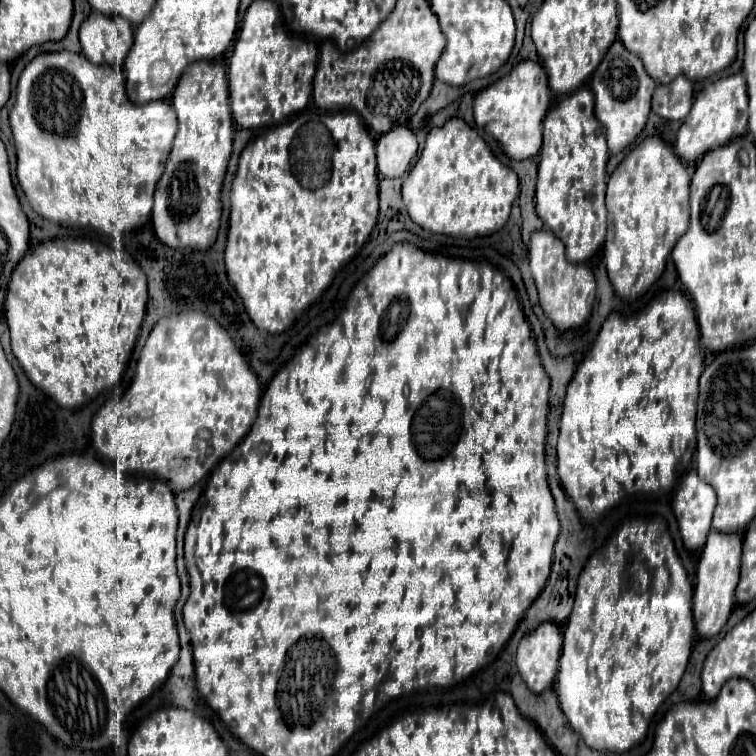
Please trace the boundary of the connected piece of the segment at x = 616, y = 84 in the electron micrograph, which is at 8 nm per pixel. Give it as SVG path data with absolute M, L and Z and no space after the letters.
M619 39L609 47L607 55L591 75L591 91L595 95L595 117L607 129L609 151L617 153L625 149L647 123L651 111L651 97L655 91L655 81L647 75L639 55L631 53Z

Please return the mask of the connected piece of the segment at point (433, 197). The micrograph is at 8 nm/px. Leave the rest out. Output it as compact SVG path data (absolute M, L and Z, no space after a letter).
M451 117L443 127L429 131L423 153L401 187L405 209L419 227L453 237L499 231L509 217L517 193L517 173L503 165L487 141L459 117Z

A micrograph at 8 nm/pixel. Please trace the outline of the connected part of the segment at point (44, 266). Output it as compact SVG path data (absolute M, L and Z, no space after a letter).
M59 237L35 245L13 269L5 317L17 363L29 381L47 393L57 405L73 409L89 403L97 393L119 383L137 341L147 305L147 277L127 251L115 251L105 243L83 237Z

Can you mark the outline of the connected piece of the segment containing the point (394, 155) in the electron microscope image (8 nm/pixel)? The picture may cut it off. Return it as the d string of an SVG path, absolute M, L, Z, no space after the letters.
M397 125L377 139L377 171L381 177L401 177L417 155L417 139L407 125Z

